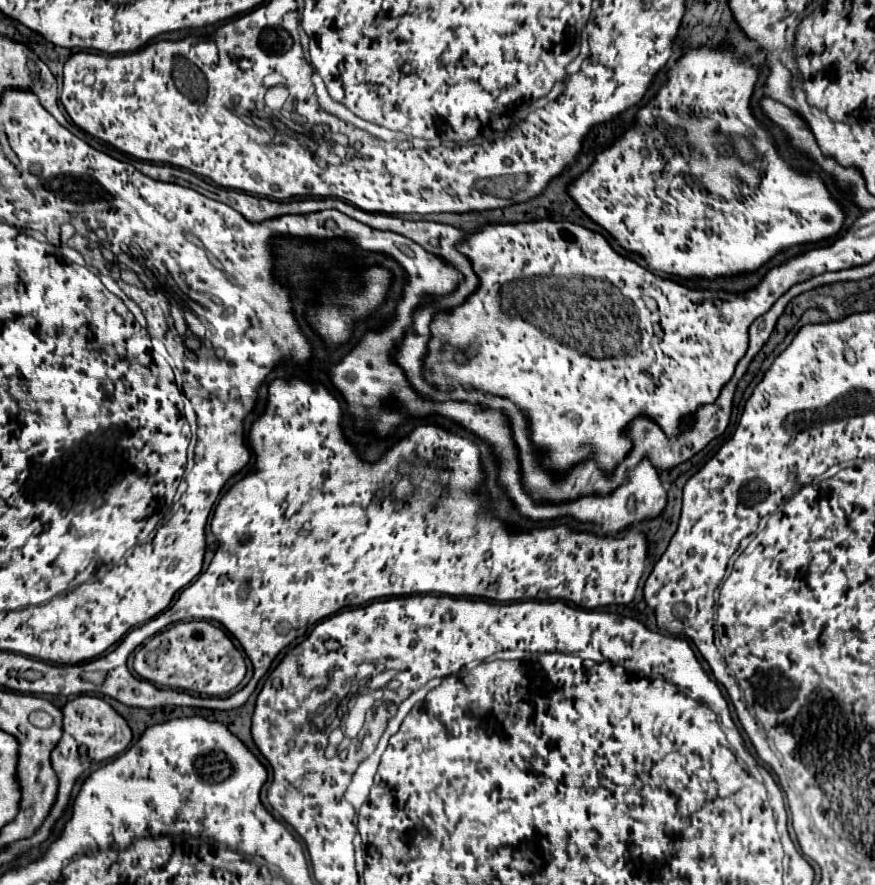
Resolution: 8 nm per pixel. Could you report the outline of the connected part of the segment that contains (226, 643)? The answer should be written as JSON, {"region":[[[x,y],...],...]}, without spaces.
{"region":[[[182,621],[160,631],[136,649],[134,669],[150,683],[212,697],[228,695],[246,675],[244,655],[236,649],[228,633],[210,621]]]}

